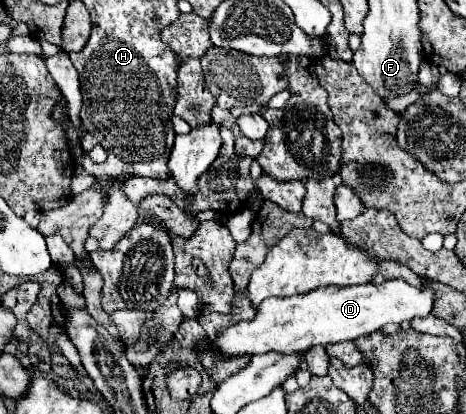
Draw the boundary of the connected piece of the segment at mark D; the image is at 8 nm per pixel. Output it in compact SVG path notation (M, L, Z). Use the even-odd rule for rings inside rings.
M393 279L385 281L381 285L353 285L353 287L321 287L303 295L293 295L293 297L269 297L257 307L257 315L251 321L239 321L231 327L225 327L217 333L215 339L201 339L195 343L195 351L199 357L213 353L219 355L221 359L233 359L233 357L243 357L243 355L263 355L269 351L281 353L281 355L295 355L303 353L315 345L335 345L335 343L345 343L345 341L355 341L361 335L369 335L387 323L403 323L405 319L413 317L425 317L433 309L433 291L429 287L417 289L407 285L405 281Z

